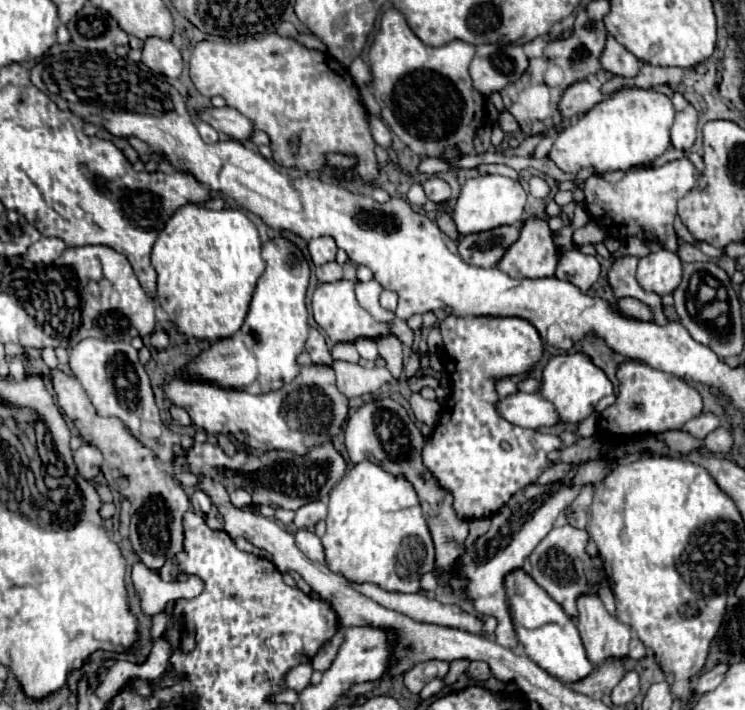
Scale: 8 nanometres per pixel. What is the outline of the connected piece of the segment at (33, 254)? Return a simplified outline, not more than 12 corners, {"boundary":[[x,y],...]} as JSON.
{"boundary":[[41,238],[25,260],[51,264],[65,250],[59,238]]}

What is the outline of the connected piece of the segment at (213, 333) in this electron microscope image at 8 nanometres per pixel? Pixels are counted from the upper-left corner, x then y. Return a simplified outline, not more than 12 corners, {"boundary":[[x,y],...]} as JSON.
{"boundary":[[177,208],[153,246],[161,308],[211,342],[265,270],[241,210]]}

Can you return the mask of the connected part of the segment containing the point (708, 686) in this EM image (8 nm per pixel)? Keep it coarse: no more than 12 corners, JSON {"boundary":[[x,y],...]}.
{"boundary":[[717,664],[695,682],[695,694],[717,688],[729,664]]}

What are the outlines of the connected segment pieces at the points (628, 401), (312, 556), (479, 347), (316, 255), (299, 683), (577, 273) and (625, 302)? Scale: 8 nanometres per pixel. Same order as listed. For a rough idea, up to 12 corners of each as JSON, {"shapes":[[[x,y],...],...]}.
{"shapes":[[[621,362],[601,438],[681,430],[703,412],[683,378]],[[297,530],[295,544],[309,560],[323,562],[315,532]],[[521,318],[441,322],[453,392],[425,466],[487,518],[563,444],[497,416],[543,354]],[[329,236],[309,242],[315,266],[335,260],[335,240]],[[299,664],[291,668],[283,686],[301,692],[313,674],[313,666]],[[577,250],[563,252],[555,278],[587,292],[599,278],[599,262]],[[631,298],[617,300],[621,316],[651,322],[649,308]]]}

